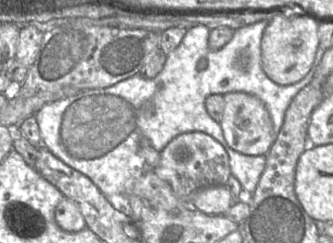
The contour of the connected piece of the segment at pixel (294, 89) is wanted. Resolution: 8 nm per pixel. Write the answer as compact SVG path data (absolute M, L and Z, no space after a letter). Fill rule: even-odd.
M261 20L236 29L232 39L219 50L209 48L211 30L207 26L193 26L188 29L178 47L167 55L163 69L154 78L146 79L136 74L109 87L82 90L72 97L44 105L35 114L42 145L66 165L87 176L105 196L111 196L125 194L128 184L146 169L145 159L139 147L141 136L147 137L152 146L161 152L180 134L204 132L224 147L229 156L232 176L240 182L244 190L253 193L265 169L266 156L244 155L233 150L225 140L220 123L207 112L205 100L211 94L225 95L230 92L245 92L256 96L269 111L277 137L291 101L312 81L315 72L309 71L299 82L290 85L279 85L265 74L261 65L261 41L268 23L268 20Z

